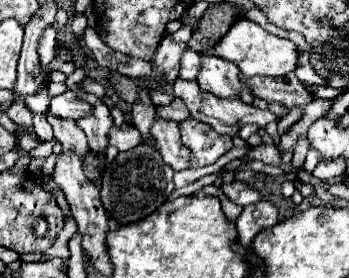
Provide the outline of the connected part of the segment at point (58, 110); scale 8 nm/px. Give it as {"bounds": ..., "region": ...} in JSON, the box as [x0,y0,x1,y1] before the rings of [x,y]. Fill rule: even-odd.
{"bounds":[49,90,89,120],"region":[[[67,90],[59,96],[51,98],[51,106],[49,112],[55,118],[71,118],[71,120],[79,120],[81,116],[89,114],[89,104],[85,104],[83,100],[77,100],[73,90]]]}

